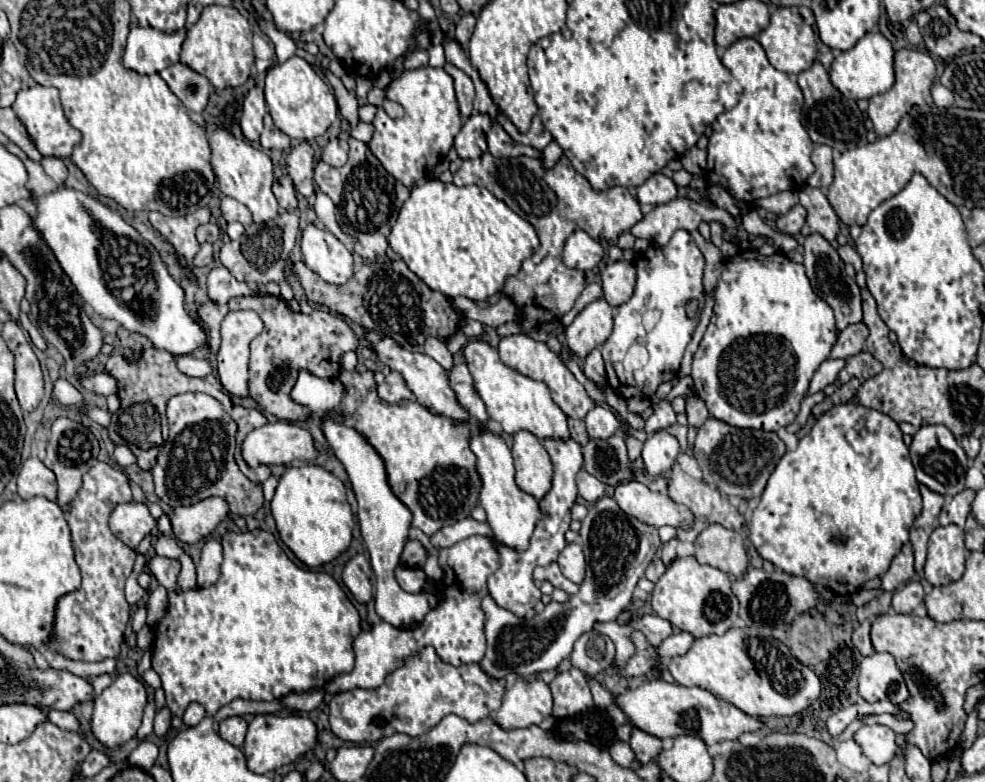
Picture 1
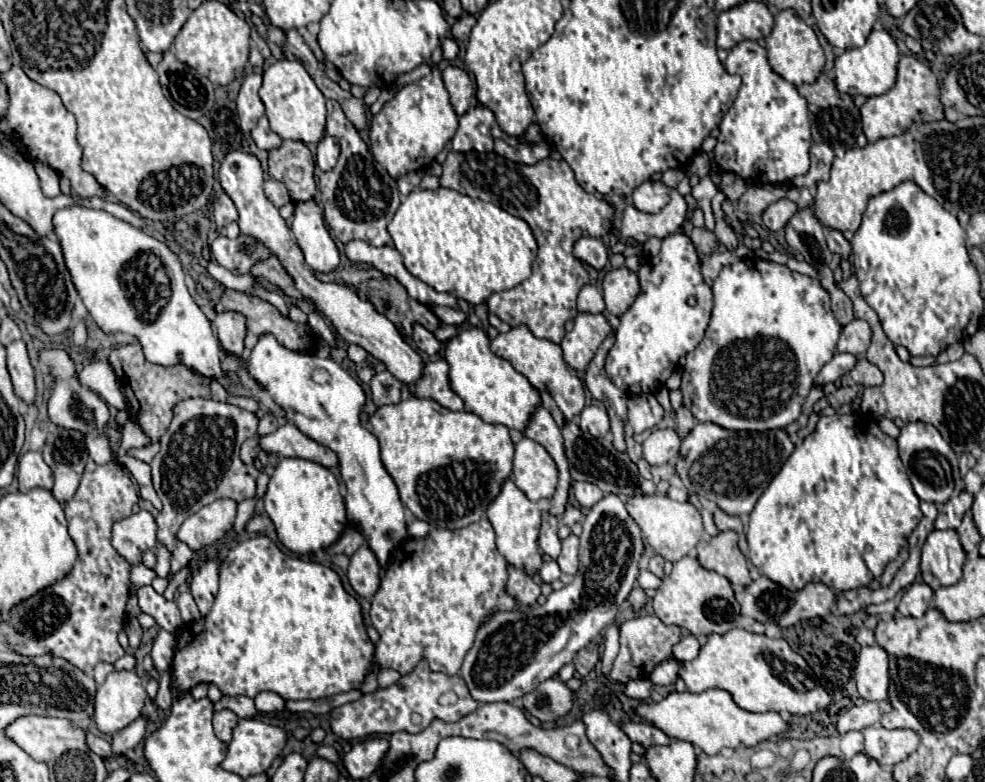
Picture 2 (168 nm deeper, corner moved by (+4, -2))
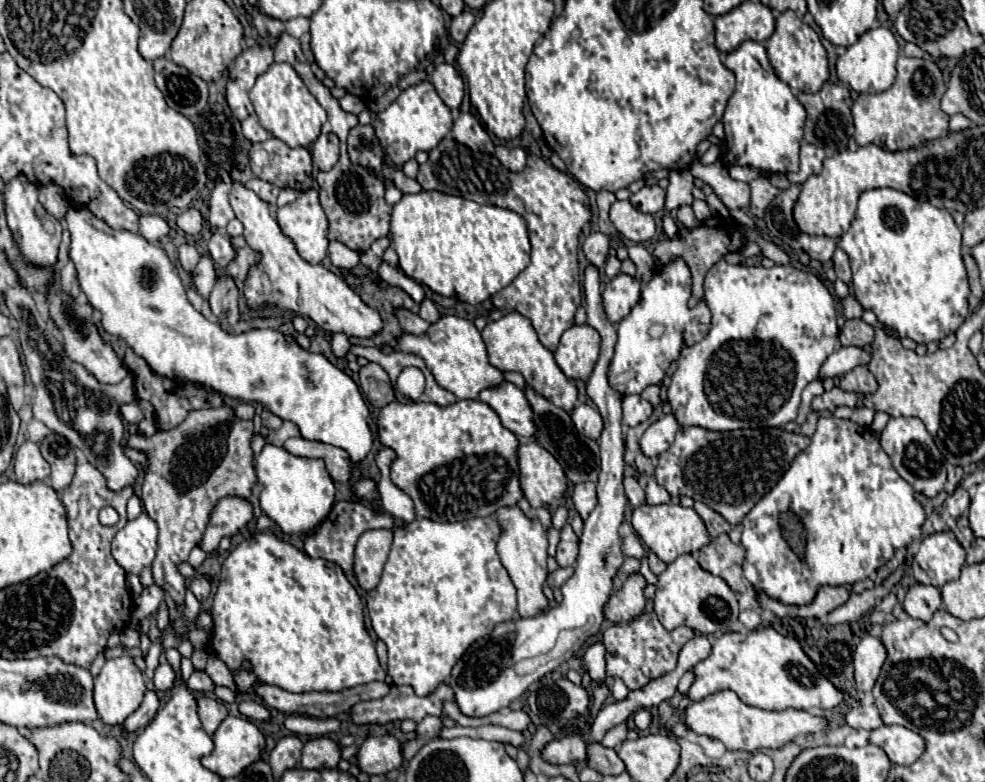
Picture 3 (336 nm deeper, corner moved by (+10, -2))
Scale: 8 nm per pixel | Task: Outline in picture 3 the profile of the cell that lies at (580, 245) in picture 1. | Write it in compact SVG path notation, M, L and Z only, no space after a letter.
M595 232L595 234L589 234L589 236L585 238L585 242L583 242L583 254L585 254L585 258L587 258L593 266L601 268L601 266L605 264L607 252L609 252L609 238L607 238L605 234Z

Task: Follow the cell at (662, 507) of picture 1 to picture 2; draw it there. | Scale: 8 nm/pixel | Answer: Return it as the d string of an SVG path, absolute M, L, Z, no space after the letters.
M661 494L659 496L633 496L627 502L627 512L631 514L631 518L641 528L647 544L669 562L677 562L683 556L687 556L687 552L691 548L695 548L703 536L701 514L689 502L681 504L681 502L669 500L667 496L661 496Z

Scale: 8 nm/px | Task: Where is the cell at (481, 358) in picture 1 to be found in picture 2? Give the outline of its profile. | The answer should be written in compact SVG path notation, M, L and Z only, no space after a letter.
M463 328L457 336L445 342L445 360L449 364L449 384L465 402L465 410L475 412L485 422L505 424L511 430L523 432L535 406L541 406L539 392L521 376L507 360L489 350L489 338L481 328Z

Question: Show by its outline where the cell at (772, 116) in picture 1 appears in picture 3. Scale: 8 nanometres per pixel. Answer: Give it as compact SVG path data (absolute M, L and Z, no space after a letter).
M745 40L739 44L733 52L727 54L725 66L733 70L737 78L737 86L733 96L729 98L727 110L723 114L723 126L725 126L725 162L729 166L751 166L759 170L761 174L787 174L799 170L799 144L803 138L803 124L805 124L805 112L799 100L791 94L789 86L779 80L775 70L771 68L767 60L767 52L759 42Z

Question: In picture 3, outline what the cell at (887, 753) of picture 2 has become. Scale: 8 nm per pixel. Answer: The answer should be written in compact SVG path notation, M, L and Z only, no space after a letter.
M905 726L875 728L871 730L869 742L883 748L891 764L901 764L901 766L913 764L923 754L925 748L923 738Z

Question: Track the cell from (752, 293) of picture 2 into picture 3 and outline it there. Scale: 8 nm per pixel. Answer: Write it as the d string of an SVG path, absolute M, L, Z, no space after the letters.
M717 262L705 276L705 302L711 310L711 330L707 336L681 350L677 370L667 388L673 416L681 426L701 426L707 430L765 428L793 422L801 404L803 388L819 374L823 360L837 344L835 300L825 284L809 272L793 266L745 266Z

